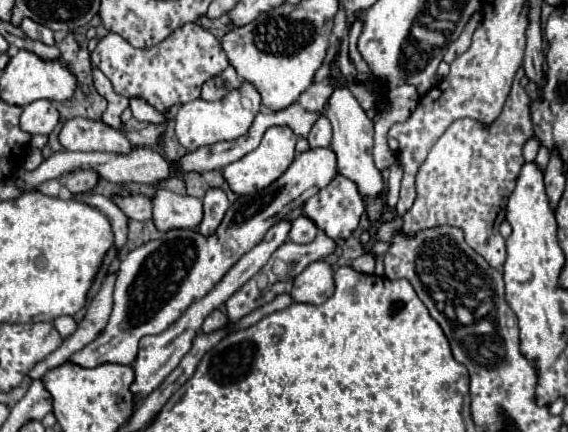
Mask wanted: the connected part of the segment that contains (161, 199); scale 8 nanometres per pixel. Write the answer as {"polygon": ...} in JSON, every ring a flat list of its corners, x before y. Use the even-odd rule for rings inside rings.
{"polygon":[[157,190,153,198,153,220,161,232,173,228,197,228,203,220,203,204,193,196]]}

